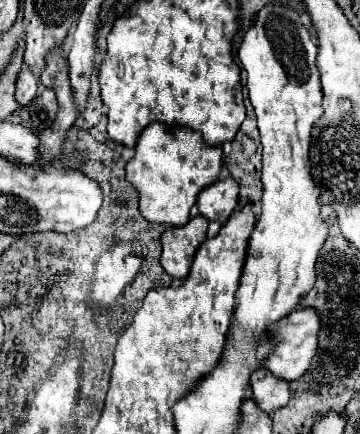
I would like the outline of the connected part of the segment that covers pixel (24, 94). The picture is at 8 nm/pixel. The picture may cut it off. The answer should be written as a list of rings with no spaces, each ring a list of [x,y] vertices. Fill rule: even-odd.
[[[24,68],[16,84],[16,100],[20,102],[20,106],[26,106],[38,94],[38,90],[40,90],[40,78],[32,76],[30,68]]]

